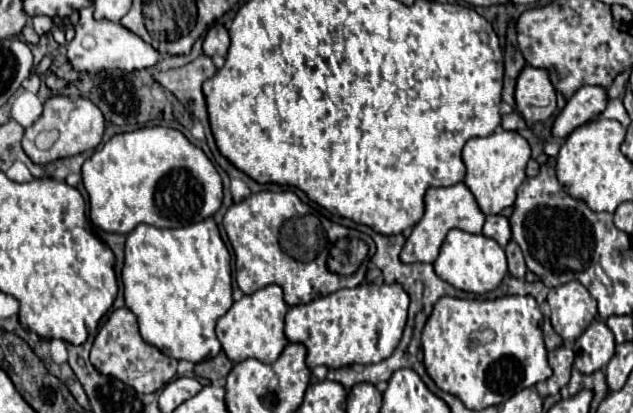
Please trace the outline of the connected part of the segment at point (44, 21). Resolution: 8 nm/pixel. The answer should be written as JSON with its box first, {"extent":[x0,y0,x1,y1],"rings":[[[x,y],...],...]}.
{"extent":[33,16,53,36],"rings":[[[35,16],[35,18],[33,18],[33,28],[35,28],[35,32],[37,32],[39,36],[47,34],[47,32],[51,30],[51,26],[53,26],[53,22],[51,22],[51,18],[47,18],[47,16]]]}

